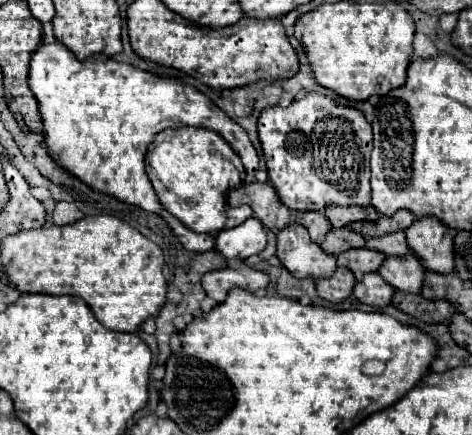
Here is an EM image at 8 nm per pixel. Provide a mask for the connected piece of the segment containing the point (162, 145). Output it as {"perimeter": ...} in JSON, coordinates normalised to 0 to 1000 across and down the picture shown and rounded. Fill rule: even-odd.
{"perimeter":[[[377,292],[335,306],[309,356],[309,393],[339,467],[415,536],[453,540],[517,513],[534,494],[525,471],[483,471],[483,444],[517,421],[517,384],[508,361],[458,301]]]}

